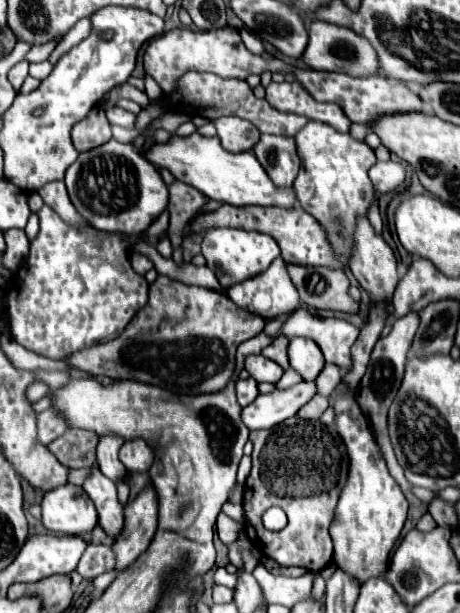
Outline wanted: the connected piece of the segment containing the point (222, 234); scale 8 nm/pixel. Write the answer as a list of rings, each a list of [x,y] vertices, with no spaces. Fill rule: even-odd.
[[[212,229],[204,233],[202,255],[206,259],[206,267],[212,269],[220,285],[228,289],[236,283],[242,283],[266,271],[270,263],[280,255],[280,247],[270,235],[264,235],[264,233],[254,233],[254,231],[244,231],[244,229]]]

